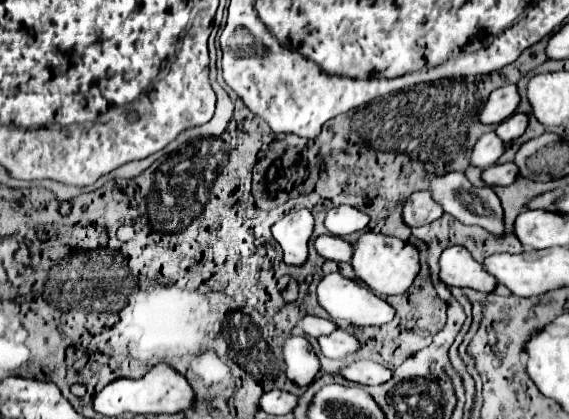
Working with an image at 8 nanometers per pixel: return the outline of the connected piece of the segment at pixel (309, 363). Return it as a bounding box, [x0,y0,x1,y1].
[283,336,319,386]

